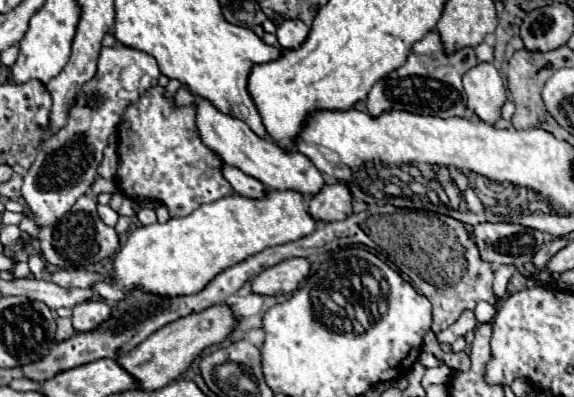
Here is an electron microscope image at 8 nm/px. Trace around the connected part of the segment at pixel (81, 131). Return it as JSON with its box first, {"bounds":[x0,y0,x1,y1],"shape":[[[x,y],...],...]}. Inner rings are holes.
{"bounds":[22,44,158,226],"shape":[[[124,44],[102,48],[96,78],[82,86],[82,92],[78,94],[70,110],[68,124],[56,136],[44,140],[38,146],[38,156],[24,176],[22,198],[32,212],[32,220],[36,222],[36,226],[52,226],[70,210],[70,206],[74,206],[74,202],[86,190],[90,190],[96,178],[96,168],[102,162],[102,152],[108,146],[108,136],[116,132],[122,110],[128,104],[138,102],[136,98],[150,86],[154,86],[158,82],[158,76],[158,64],[150,54]],[[122,92],[132,96],[122,100]]]}

